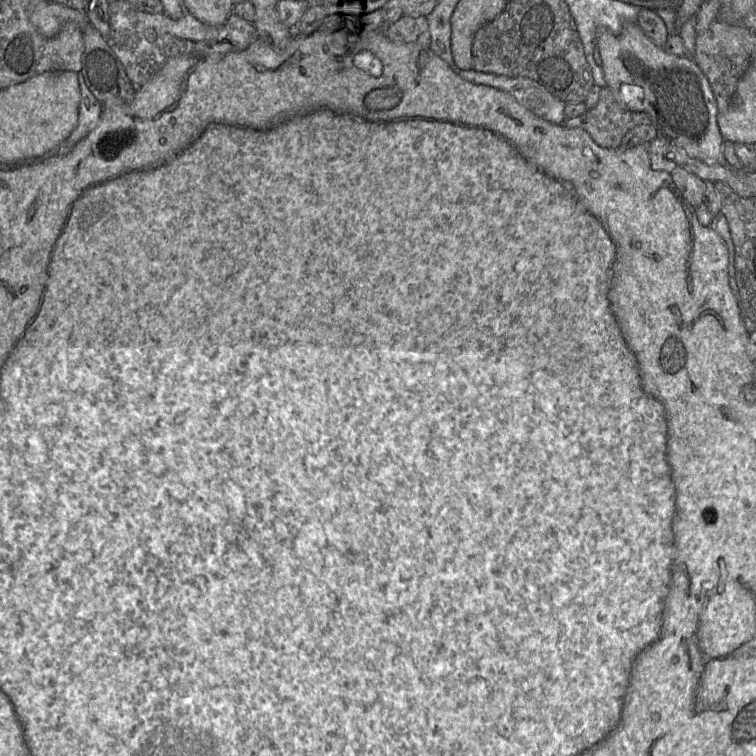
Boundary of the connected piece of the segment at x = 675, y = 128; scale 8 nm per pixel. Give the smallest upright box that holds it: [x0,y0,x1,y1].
[593,22,727,165]

